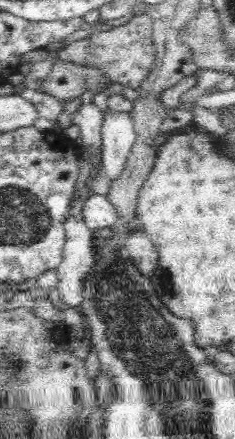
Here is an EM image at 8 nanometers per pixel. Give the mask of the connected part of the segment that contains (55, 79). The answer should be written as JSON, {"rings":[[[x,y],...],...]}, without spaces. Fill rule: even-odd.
{"rings":[[[56,59],[51,66],[49,74],[41,79],[40,92],[48,94],[48,96],[54,96],[58,98],[62,104],[66,104],[68,100],[74,100],[74,98],[80,98],[86,90],[90,94],[96,94],[96,92],[102,92],[110,88],[112,82],[107,79],[105,72],[97,66],[91,66],[91,64],[76,64]]]}

